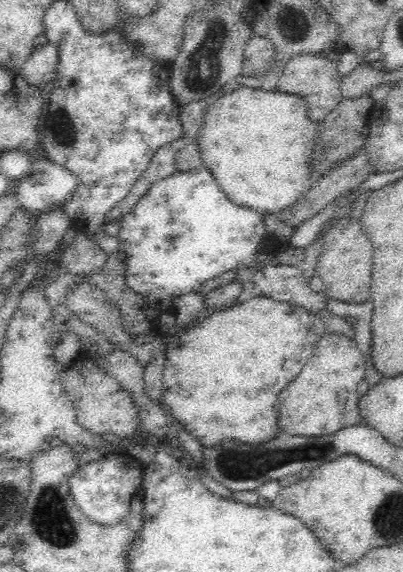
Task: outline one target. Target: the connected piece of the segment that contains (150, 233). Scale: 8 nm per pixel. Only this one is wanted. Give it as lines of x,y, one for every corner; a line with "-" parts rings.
206,167
187,172
178,171
170,178
152,184
138,204
119,221
117,237
127,256
127,285
141,294
159,313
173,312
174,296
190,293
194,286
200,286
222,272
242,270
250,266
261,252
270,253
277,249
283,251
289,247
287,242
282,242
274,233
266,231
265,217
259,210
240,208
232,204

